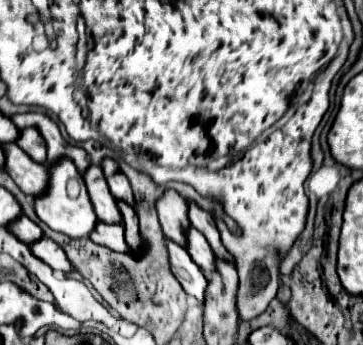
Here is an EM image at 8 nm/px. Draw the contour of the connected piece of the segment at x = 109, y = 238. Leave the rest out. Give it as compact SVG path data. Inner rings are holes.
M97 222L97 226L93 228L93 234L89 234L89 240L101 246L107 246L115 252L129 252L129 246L125 244L125 236L123 236L123 226L117 226L117 224Z

